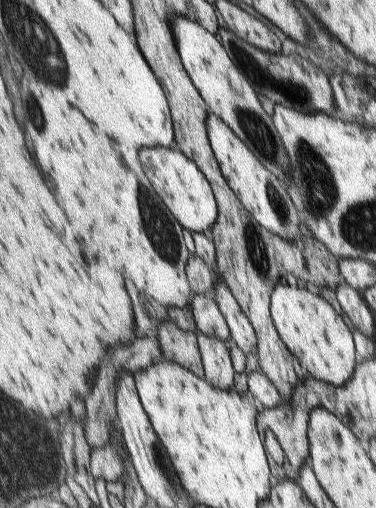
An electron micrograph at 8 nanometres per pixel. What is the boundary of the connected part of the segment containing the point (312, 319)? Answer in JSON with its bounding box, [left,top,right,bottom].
[270,282,355,386]

